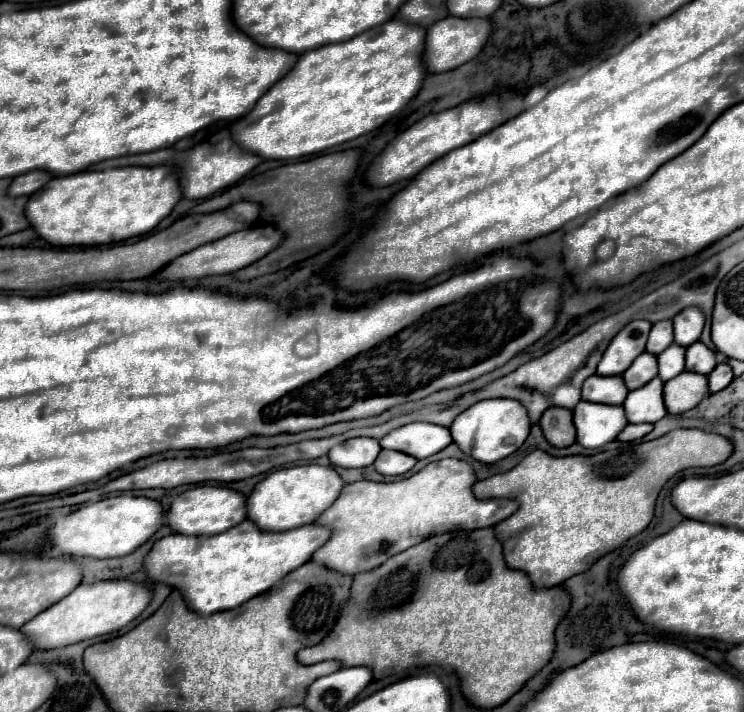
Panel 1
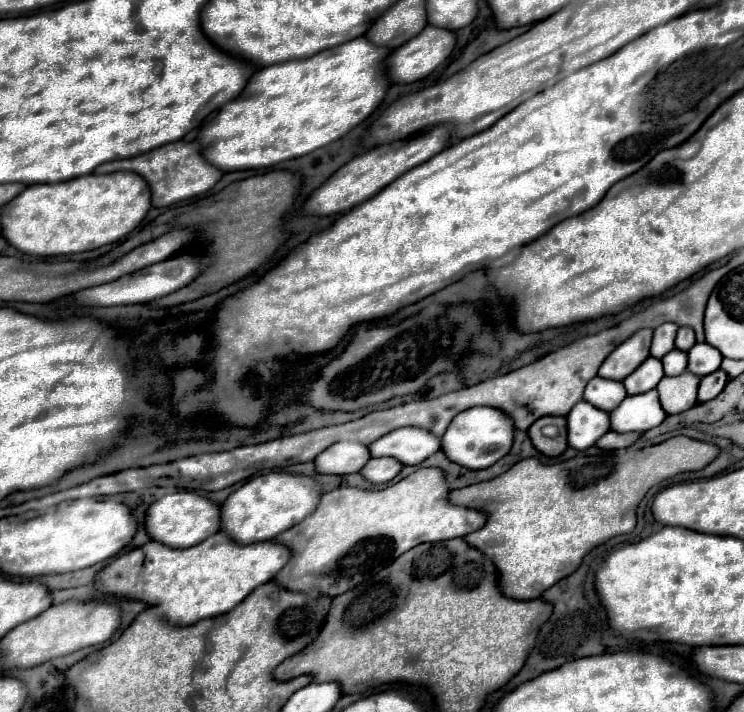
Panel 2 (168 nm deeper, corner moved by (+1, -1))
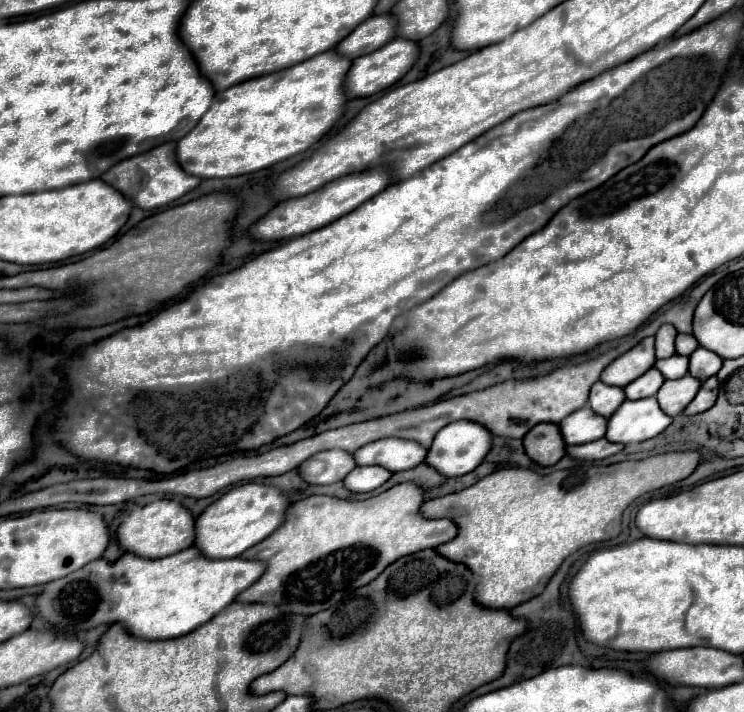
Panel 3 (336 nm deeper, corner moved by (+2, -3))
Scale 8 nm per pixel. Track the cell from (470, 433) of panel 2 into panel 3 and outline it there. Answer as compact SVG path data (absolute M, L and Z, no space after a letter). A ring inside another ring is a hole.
M452 422L436 434L436 438L428 450L426 462L448 478L464 476L464 474L472 472L486 458L486 454L490 450L492 450L492 438L490 438L490 434L486 434L486 430L482 430L482 426L478 426L476 422Z

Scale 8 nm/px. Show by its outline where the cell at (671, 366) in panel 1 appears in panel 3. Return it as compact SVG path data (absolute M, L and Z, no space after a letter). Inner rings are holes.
M674 354L674 356L664 358L664 360L656 360L654 366L662 372L662 376L666 380L678 380L678 378L688 374L688 358L680 356L680 354Z

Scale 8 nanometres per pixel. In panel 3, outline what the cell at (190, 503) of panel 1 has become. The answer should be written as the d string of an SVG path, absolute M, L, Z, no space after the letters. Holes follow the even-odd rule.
M160 498L160 500L146 504L140 510L130 512L118 528L118 540L126 552L132 552L132 554L138 554L144 558L164 558L164 556L176 554L176 552L192 546L194 518L196 516L188 508L184 508L178 500Z

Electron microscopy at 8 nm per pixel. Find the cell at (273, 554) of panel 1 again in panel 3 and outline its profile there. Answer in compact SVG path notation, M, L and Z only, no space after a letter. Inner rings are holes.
M194 546L166 558L142 558L136 554L126 552L116 562L106 562L104 558L94 560L86 564L82 570L76 570L74 574L68 574L66 578L54 580L46 584L44 592L36 598L36 606L44 620L48 620L54 628L58 628L64 634L76 634L80 630L90 630L102 622L122 622L132 634L138 634L140 638L148 640L166 640L166 638L178 638L182 634L188 634L190 630L196 630L198 626L210 622L216 614L220 614L228 604L236 600L242 590L250 588L266 570L264 562L258 560L242 560L236 558L202 558Z

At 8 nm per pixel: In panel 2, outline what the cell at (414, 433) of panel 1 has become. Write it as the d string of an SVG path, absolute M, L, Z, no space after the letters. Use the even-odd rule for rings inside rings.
M397 428L369 444L371 458L395 458L403 466L421 464L441 448L441 440L423 428Z

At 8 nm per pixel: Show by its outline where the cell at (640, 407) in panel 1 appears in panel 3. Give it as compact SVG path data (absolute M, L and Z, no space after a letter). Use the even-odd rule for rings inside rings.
M654 396L642 400L624 400L622 406L608 418L606 438L610 442L630 444L644 442L670 426L672 418L664 414Z

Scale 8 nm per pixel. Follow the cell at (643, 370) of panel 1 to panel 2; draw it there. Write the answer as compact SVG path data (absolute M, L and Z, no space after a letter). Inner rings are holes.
M647 358L631 376L627 376L627 378L623 380L623 384L625 384L627 394L635 396L635 394L643 394L643 392L653 390L663 376L665 376L665 374L663 374L661 360L657 360L657 358Z

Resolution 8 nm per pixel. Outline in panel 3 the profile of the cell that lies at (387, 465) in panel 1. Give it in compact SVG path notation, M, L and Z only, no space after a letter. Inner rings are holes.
M356 466L344 478L344 486L352 492L372 492L380 488L390 476L392 472L382 466Z

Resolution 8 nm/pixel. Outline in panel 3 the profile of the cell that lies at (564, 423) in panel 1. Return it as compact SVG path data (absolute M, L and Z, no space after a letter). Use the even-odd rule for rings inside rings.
M542 422L534 426L524 436L524 448L526 454L538 462L540 466L552 466L566 454L566 444L562 440L558 424Z

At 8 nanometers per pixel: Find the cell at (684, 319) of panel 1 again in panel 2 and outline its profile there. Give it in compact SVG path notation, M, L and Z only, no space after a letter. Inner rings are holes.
M679 328L677 340L675 340L675 348L687 352L693 344L695 344L695 334L693 334L693 330L691 330L691 328Z

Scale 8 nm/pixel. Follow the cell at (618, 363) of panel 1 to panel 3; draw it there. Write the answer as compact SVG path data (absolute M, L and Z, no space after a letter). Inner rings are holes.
M644 338L634 348L616 358L610 366L606 366L606 370L602 370L600 380L610 386L624 388L626 384L642 376L648 368L652 368L654 362L654 338Z

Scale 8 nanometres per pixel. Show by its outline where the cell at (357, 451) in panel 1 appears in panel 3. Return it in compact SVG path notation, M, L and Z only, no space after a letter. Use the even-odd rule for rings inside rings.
M326 450L312 456L299 468L299 474L310 484L334 484L344 480L356 468L354 456L346 450Z

